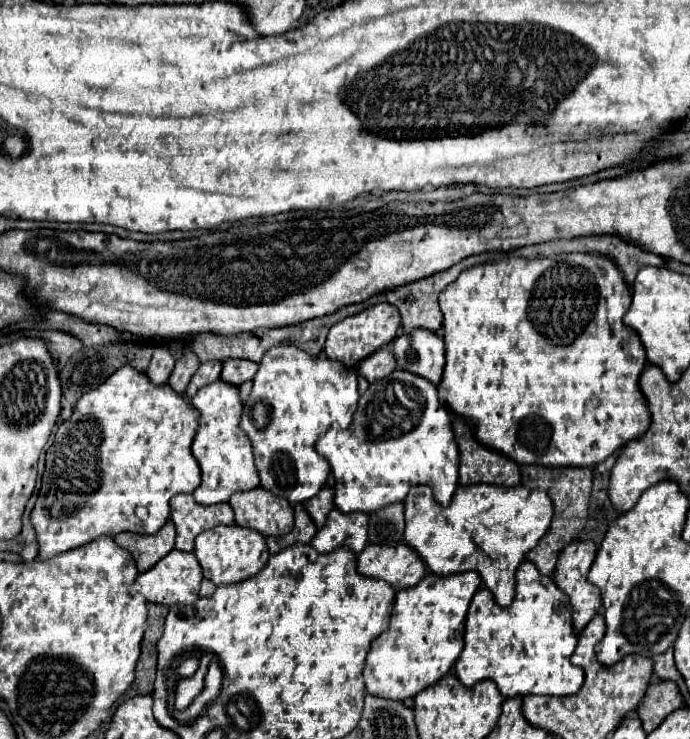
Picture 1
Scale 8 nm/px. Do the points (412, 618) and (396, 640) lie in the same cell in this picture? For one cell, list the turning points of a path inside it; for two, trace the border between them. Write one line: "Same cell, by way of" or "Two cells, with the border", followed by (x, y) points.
Same cell, by way of (409, 626), (403, 638)

